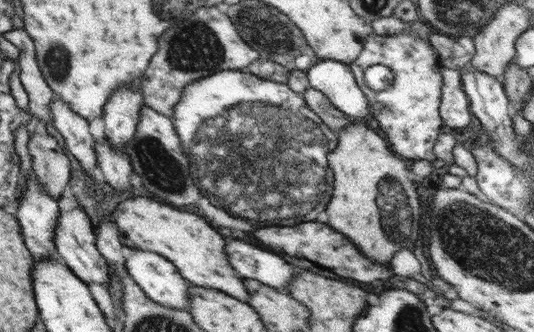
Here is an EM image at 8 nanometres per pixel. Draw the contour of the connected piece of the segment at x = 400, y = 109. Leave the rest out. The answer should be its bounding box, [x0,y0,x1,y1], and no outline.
[350,20,446,163]

